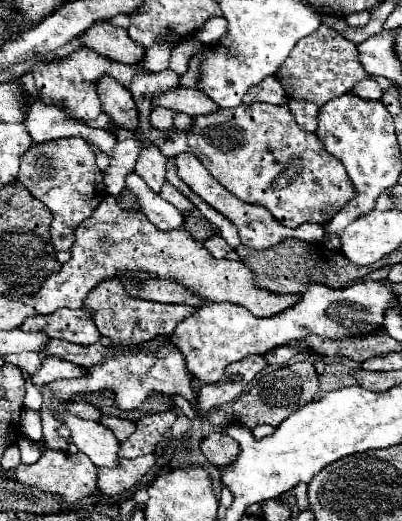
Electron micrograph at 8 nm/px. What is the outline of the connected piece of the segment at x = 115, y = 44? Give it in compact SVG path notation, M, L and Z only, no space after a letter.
M106 21L94 23L88 31L80 35L80 39L84 47L90 47L102 57L108 57L118 63L142 63L146 53L144 47L138 47L138 43L130 39L126 29L114 27Z

